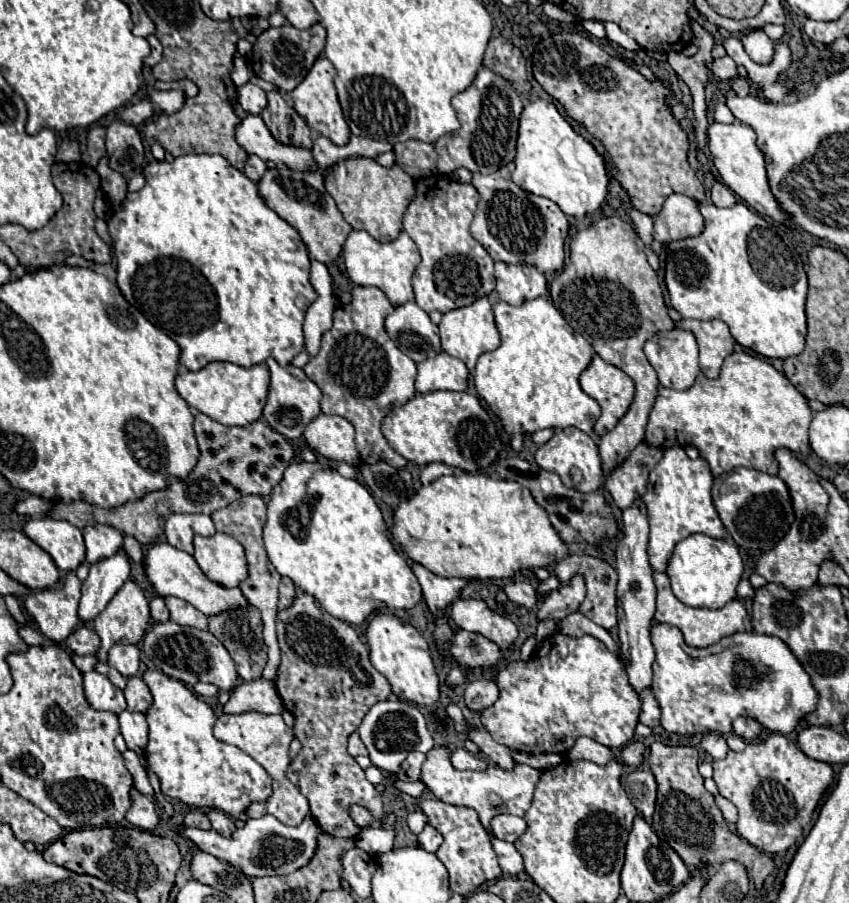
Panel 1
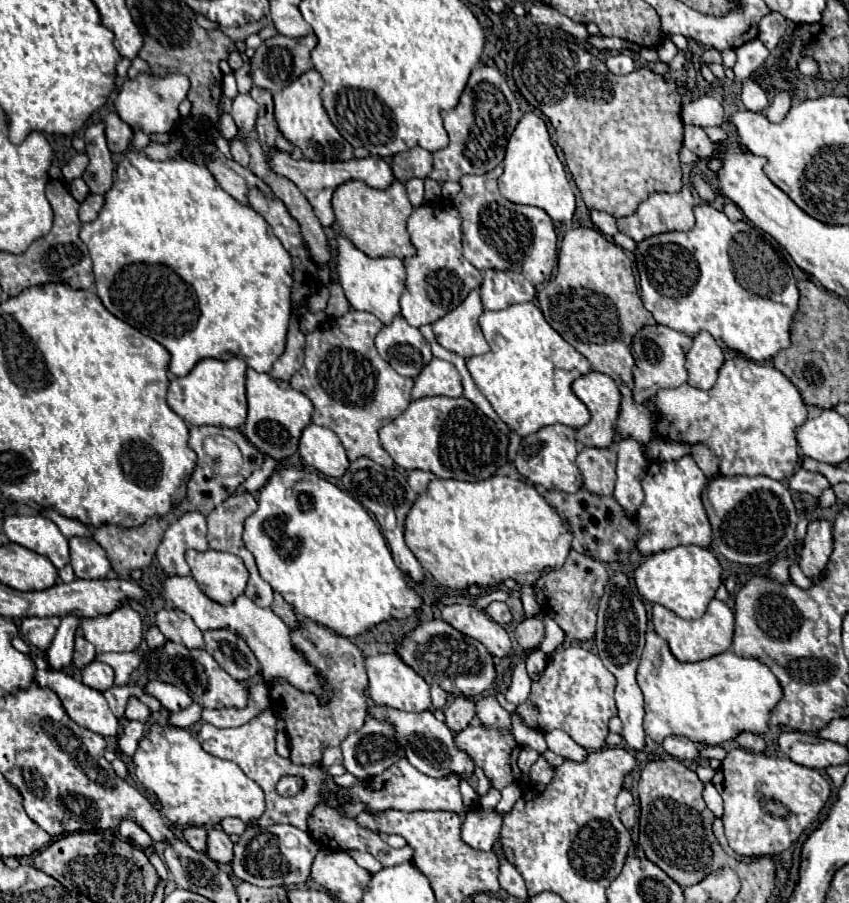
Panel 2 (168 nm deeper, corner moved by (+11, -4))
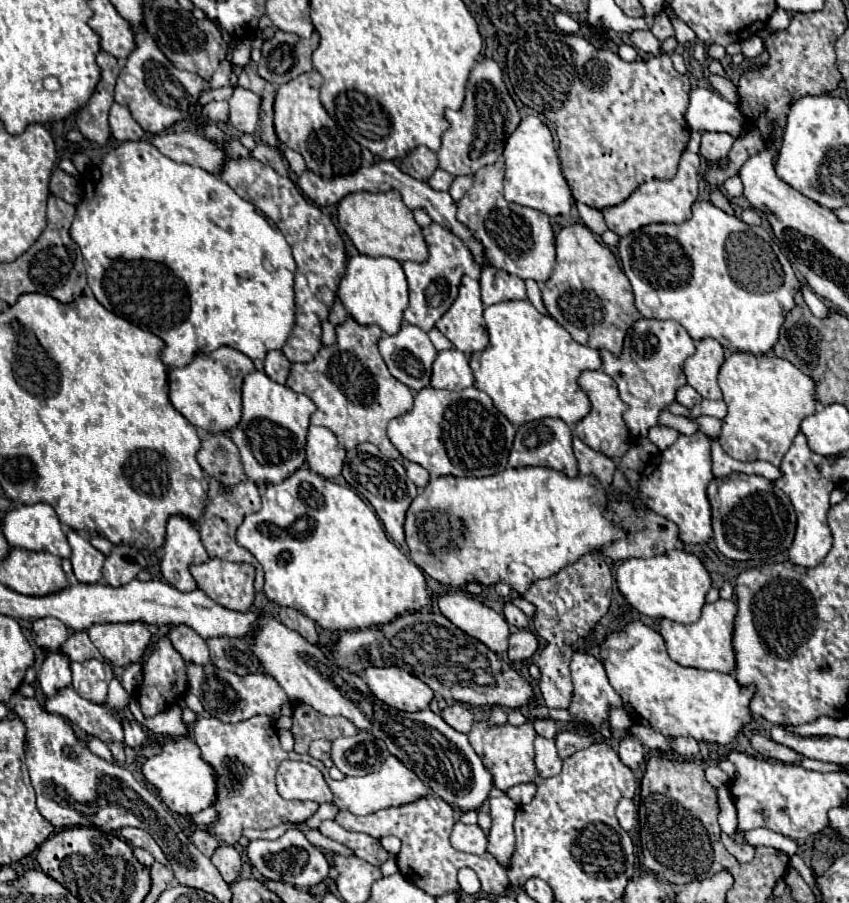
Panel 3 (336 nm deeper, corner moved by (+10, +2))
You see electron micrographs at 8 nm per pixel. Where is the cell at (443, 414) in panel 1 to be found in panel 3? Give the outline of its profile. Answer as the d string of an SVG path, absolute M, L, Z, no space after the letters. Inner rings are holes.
M425 387L417 393L415 407L407 415L393 419L387 433L405 459L429 469L431 475L485 477L507 467L515 427L495 409L491 397L477 387L461 391Z

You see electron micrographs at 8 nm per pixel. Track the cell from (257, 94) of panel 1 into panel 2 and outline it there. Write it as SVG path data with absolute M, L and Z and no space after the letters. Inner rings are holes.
M238 93L234 99L234 105L232 105L232 117L242 135L248 135L254 129L256 113L258 113L258 103L250 95Z

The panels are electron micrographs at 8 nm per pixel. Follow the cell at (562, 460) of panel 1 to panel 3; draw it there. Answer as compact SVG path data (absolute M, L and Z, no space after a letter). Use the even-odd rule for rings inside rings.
M539 419L529 421L517 429L513 449L509 453L509 465L511 467L527 467L527 465L539 465L539 467L551 467L555 471L563 471L567 477L577 477L577 461L571 449L571 431L565 421L561 419Z

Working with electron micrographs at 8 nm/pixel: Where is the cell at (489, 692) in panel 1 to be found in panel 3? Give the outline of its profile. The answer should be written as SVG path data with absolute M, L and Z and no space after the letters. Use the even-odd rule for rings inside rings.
M455 703L443 709L441 719L459 733L469 733L469 729L473 727L473 713L463 703Z

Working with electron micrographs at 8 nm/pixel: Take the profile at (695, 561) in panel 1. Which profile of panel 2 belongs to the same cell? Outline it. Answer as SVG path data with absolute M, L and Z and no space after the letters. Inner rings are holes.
M678 545L646 557L646 561L634 571L634 581L638 593L650 603L660 603L682 619L698 619L704 615L716 589L722 585L722 565L710 549L698 545Z

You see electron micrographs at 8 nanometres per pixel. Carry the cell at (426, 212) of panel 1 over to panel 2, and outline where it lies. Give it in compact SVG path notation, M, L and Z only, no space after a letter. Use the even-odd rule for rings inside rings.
M428 203L414 207L406 227L416 255L404 259L408 277L406 289L400 297L400 307L404 319L412 327L420 327L424 323L434 323L448 311L456 309L472 289L482 285L482 273L462 255L462 219L452 203Z

